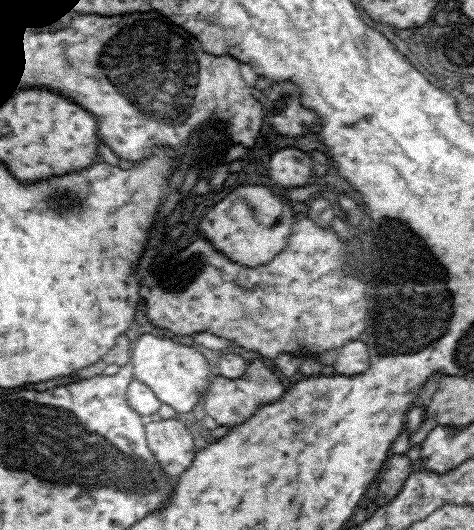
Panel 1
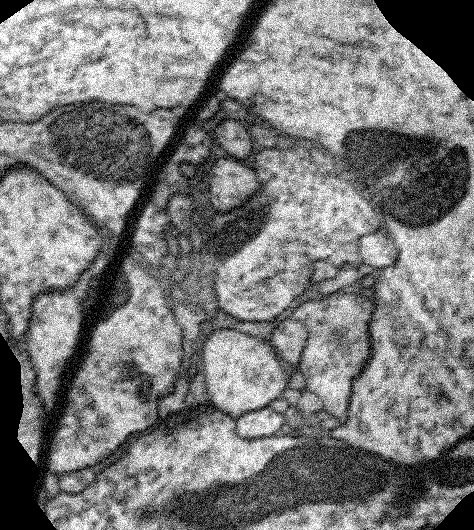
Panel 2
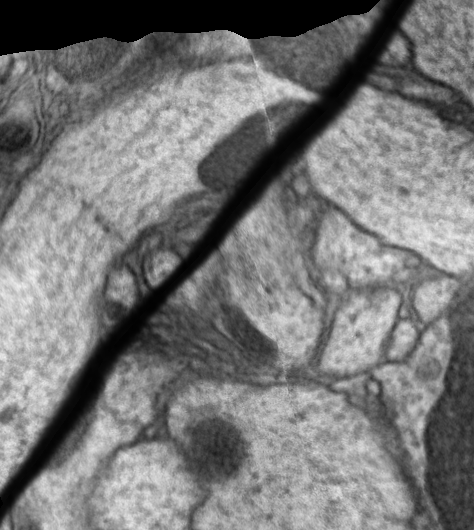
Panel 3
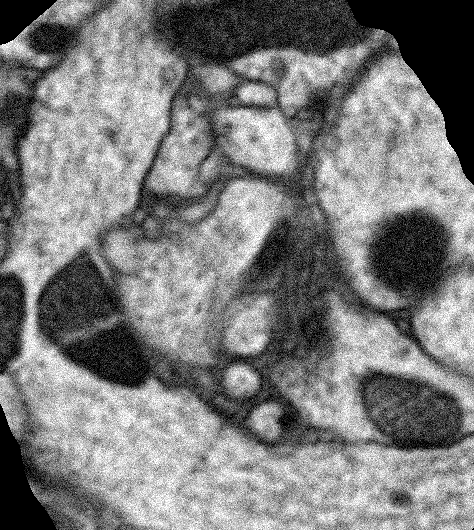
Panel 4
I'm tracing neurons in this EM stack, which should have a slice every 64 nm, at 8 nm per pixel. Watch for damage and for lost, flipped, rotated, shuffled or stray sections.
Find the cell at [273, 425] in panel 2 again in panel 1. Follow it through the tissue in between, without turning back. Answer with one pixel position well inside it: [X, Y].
[144, 402]

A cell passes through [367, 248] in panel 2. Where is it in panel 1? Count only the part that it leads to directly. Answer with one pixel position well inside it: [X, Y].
[352, 358]

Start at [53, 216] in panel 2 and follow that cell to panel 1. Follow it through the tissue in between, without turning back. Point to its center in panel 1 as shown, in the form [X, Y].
[38, 131]

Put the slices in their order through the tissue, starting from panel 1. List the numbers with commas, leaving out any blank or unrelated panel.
1, 3, 4, 2

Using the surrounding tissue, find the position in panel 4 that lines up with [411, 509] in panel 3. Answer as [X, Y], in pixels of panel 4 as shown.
[385, 52]

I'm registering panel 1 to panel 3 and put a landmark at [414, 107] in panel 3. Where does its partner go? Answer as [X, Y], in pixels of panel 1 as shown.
[375, 469]

